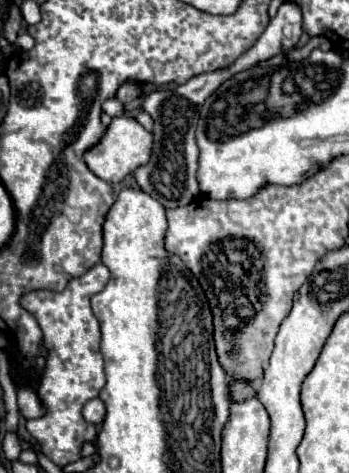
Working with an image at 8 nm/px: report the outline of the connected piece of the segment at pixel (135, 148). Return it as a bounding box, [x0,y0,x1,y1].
[84,115,152,183]

